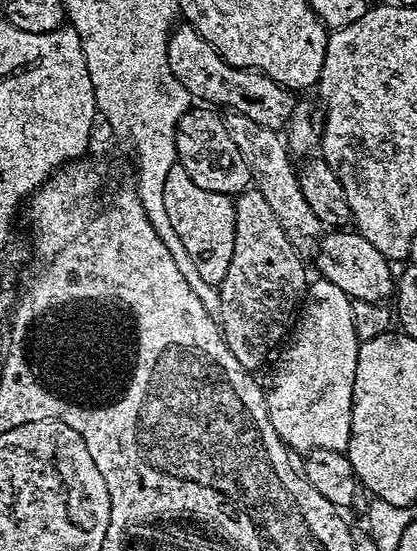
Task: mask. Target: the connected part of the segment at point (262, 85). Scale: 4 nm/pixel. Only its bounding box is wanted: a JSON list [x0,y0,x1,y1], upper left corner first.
[168,25,298,131]

